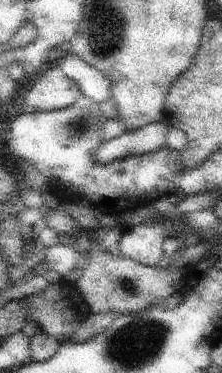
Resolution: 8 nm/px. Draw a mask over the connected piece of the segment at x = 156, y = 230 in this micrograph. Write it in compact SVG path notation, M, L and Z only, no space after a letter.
M157 219L148 224L127 226L122 230L119 253L145 266L157 267L163 258L163 242L172 236L163 223L164 220Z

